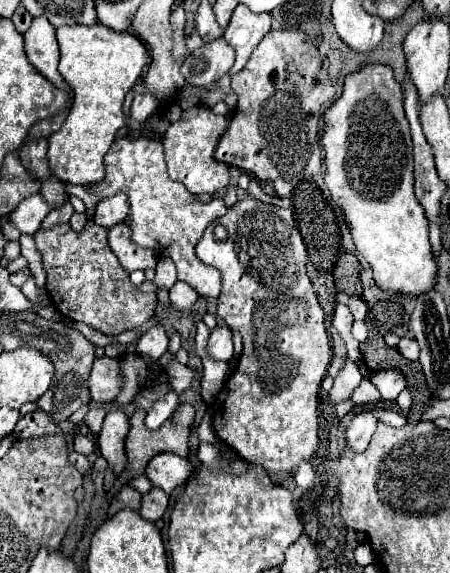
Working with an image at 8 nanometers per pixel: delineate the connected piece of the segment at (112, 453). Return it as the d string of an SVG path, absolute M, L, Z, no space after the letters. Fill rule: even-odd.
M121 409L107 411L99 433L99 451L109 467L119 475L125 465L125 437L129 433L129 415Z

